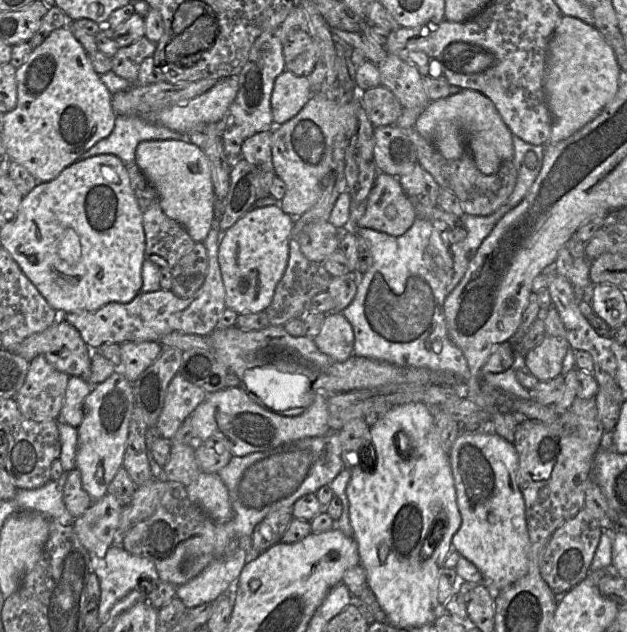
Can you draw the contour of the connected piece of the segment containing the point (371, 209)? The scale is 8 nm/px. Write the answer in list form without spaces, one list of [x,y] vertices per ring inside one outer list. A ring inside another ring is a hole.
[[[378,172],[366,201],[359,227],[401,236],[414,223],[416,213],[398,178]]]

